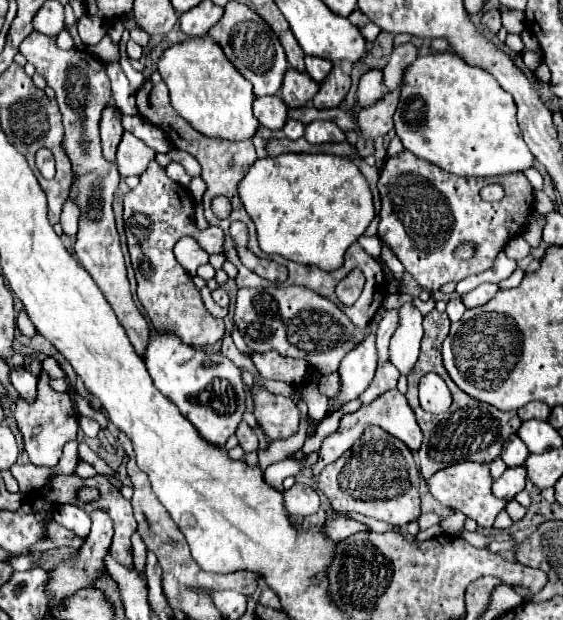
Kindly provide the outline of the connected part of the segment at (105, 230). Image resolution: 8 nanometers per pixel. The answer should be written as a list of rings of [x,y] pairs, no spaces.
[[[32,32],[20,44],[20,52],[26,56],[30,64],[34,64],[36,72],[44,76],[48,86],[56,92],[56,102],[62,112],[62,124],[64,124],[62,146],[74,170],[70,198],[78,204],[82,212],[80,222],[78,222],[76,244],[74,244],[76,258],[80,260],[80,264],[88,270],[88,274],[94,278],[94,282],[104,292],[106,300],[116,312],[118,322],[124,326],[136,354],[144,358],[148,338],[150,338],[150,328],[144,316],[138,312],[132,300],[132,294],[130,294],[124,256],[120,250],[120,238],[116,232],[114,212],[112,212],[112,196],[118,188],[120,174],[118,174],[118,166],[114,162],[108,162],[102,156],[102,148],[100,148],[98,122],[100,122],[102,110],[112,100],[110,80],[104,72],[104,64],[102,60],[88,54],[86,50],[60,50],[56,48],[54,36],[46,36],[40,32]]]

